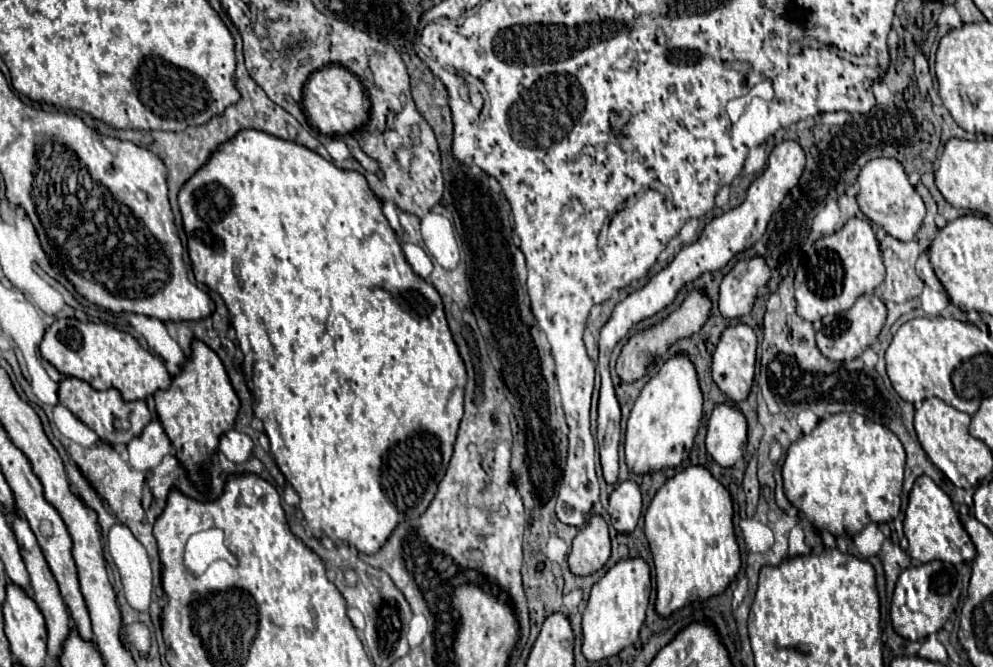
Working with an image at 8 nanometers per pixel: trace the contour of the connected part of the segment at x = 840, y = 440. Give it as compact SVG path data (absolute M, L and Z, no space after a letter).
M830 415L822 419L816 429L808 435L802 435L788 447L782 477L784 491L790 503L806 515L814 523L814 527L822 527L832 535L840 535L840 531L850 531L850 537L862 531L868 523L888 523L900 511L900 495L902 495L902 479L904 479L904 463L906 453L900 439L888 431L888 427L864 419L864 415Z

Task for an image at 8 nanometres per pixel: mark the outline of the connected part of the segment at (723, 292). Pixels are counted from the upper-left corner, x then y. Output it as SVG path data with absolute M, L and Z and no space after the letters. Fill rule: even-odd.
M762 257L738 261L734 269L720 283L718 309L724 319L740 319L752 311L758 289L770 279L768 267Z

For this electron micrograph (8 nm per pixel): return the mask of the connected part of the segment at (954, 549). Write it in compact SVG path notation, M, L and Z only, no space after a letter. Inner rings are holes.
M922 475L916 479L910 501L904 517L904 535L908 537L908 555L918 563L928 563L934 559L948 563L962 563L966 557L974 557L974 549L970 551L970 537L964 531L958 511L952 507L950 497L928 477Z

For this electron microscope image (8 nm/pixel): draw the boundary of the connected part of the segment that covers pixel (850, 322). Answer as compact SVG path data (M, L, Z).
M862 295L856 299L852 309L838 315L826 315L822 319L822 329L816 333L818 349L822 351L822 355L826 355L832 361L856 359L858 355L862 355L866 347L870 347L878 339L878 333L882 331L884 321L886 321L884 301L878 299L876 295Z

